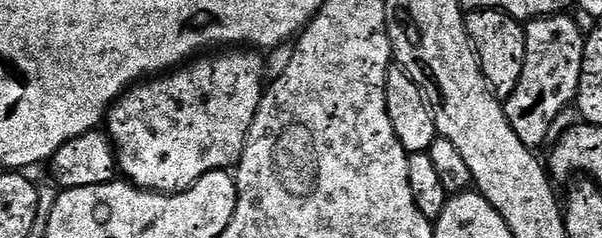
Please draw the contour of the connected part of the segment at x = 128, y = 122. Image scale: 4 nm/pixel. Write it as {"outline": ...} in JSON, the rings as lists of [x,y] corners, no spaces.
{"outline":[[[222,50],[217,54],[203,54],[165,74],[143,79],[127,88],[115,100],[104,121],[110,141],[114,143],[121,175],[148,192],[172,193],[188,190],[209,172],[233,169],[246,148],[266,79],[266,61],[257,51]]]}

